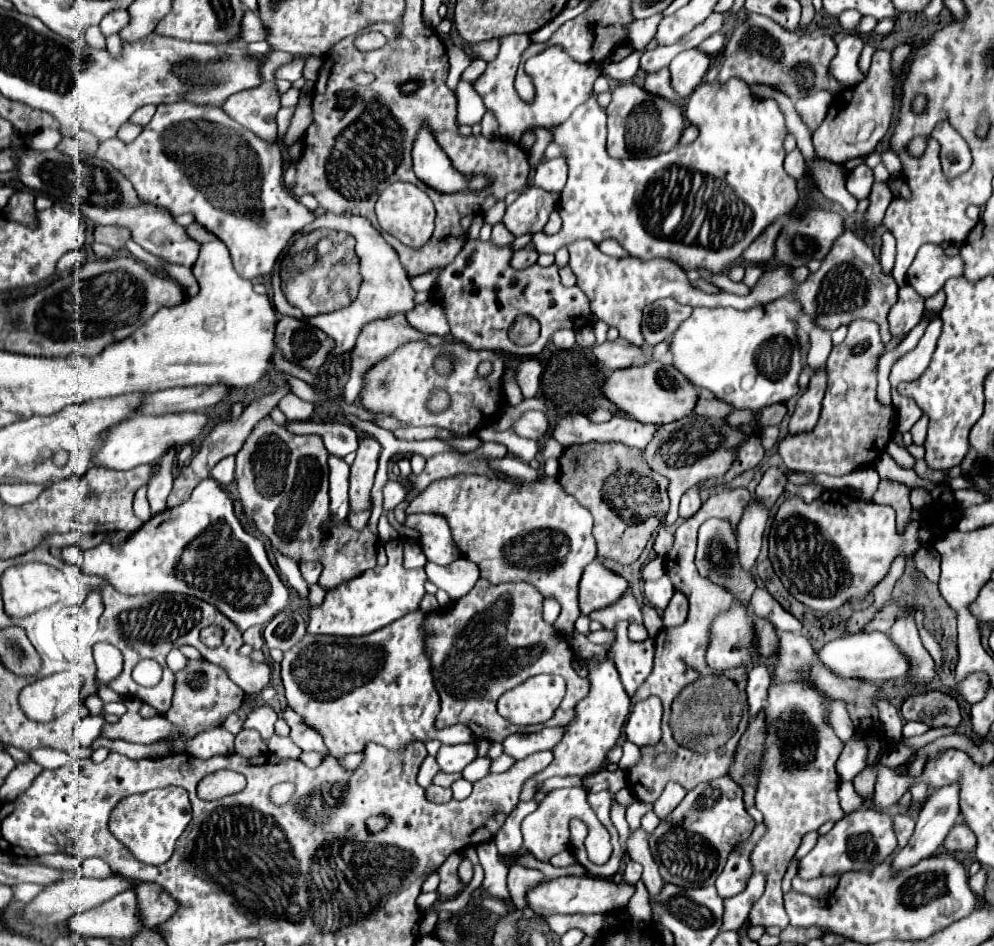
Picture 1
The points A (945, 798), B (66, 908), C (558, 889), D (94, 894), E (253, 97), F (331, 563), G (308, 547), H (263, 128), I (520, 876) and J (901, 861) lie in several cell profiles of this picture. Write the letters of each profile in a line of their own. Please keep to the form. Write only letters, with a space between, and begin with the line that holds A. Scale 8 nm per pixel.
A J
B D
C
E H
F G
I

